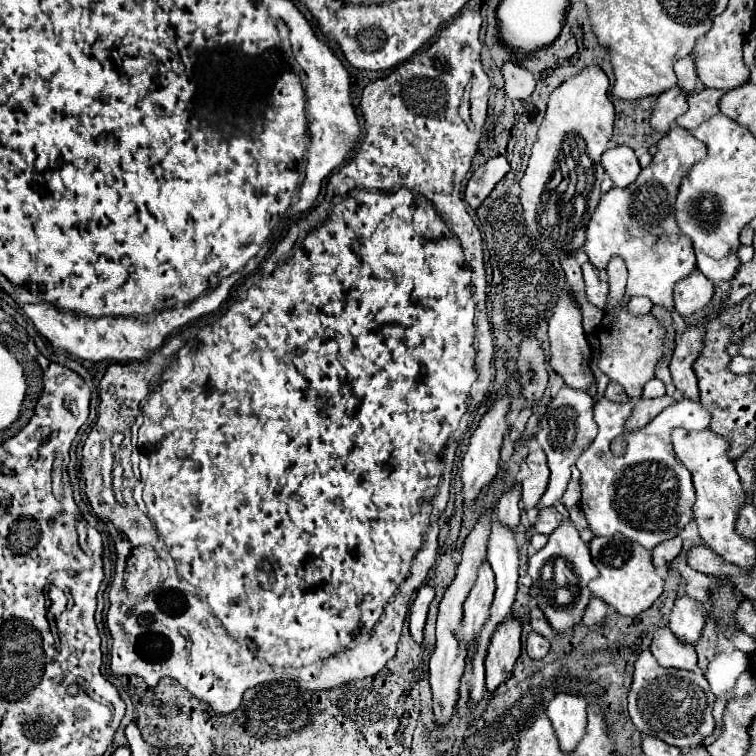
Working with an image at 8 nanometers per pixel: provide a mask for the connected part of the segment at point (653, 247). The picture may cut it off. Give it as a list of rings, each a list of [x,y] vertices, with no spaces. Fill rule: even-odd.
[[[671,127],[665,133],[665,137],[659,141],[653,161],[639,173],[639,177],[625,189],[613,187],[611,191],[607,191],[601,197],[599,207],[591,215],[591,221],[587,225],[587,241],[585,241],[583,249],[589,257],[589,261],[601,269],[607,267],[611,255],[621,255],[625,259],[627,269],[629,269],[629,279],[627,279],[627,295],[629,297],[645,295],[655,305],[673,309],[673,299],[671,299],[673,285],[679,279],[687,277],[695,269],[695,253],[691,251],[691,241],[679,231],[679,227],[675,227],[673,207],[675,207],[675,191],[679,189],[679,183],[681,183],[685,171],[689,171],[691,165],[697,163],[705,153],[707,151],[705,151],[703,143],[699,139],[695,139],[691,135],[691,131],[687,131],[683,127]]]

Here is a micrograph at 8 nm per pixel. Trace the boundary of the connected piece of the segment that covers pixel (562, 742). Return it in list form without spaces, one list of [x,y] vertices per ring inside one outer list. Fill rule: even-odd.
[[[557,693],[553,701],[547,705],[547,717],[551,727],[555,729],[555,737],[559,741],[559,749],[563,753],[575,751],[579,741],[585,735],[587,725],[587,703],[569,693]]]

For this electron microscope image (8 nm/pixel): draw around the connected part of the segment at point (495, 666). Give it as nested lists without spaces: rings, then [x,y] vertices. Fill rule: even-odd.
[[[507,619],[495,635],[485,657],[485,687],[493,693],[501,683],[507,681],[515,661],[521,653],[521,623],[517,619]]]

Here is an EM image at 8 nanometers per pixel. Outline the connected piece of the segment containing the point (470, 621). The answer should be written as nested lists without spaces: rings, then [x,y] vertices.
[[[485,561],[479,567],[479,577],[475,581],[475,587],[465,601],[461,641],[467,647],[475,643],[475,639],[479,637],[479,631],[483,629],[485,621],[489,619],[489,607],[491,607],[493,595],[495,595],[495,575],[491,571],[491,565]]]

